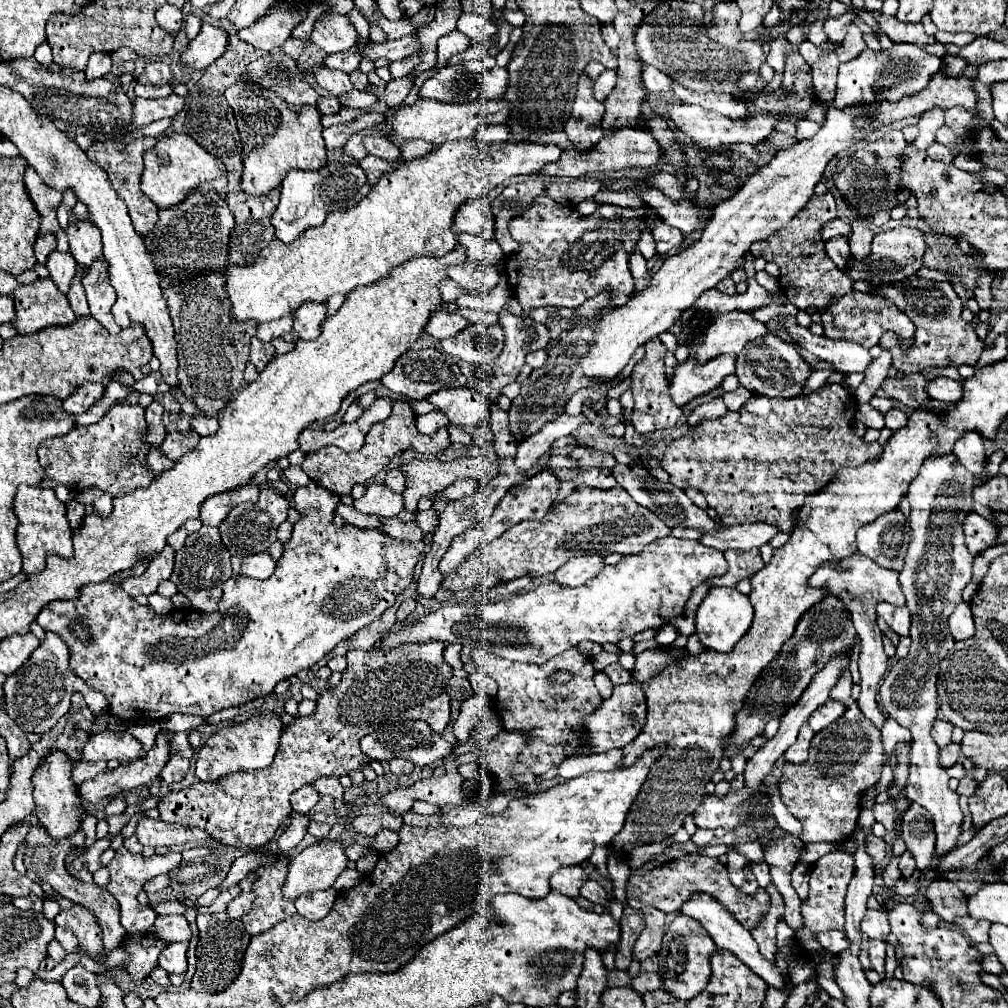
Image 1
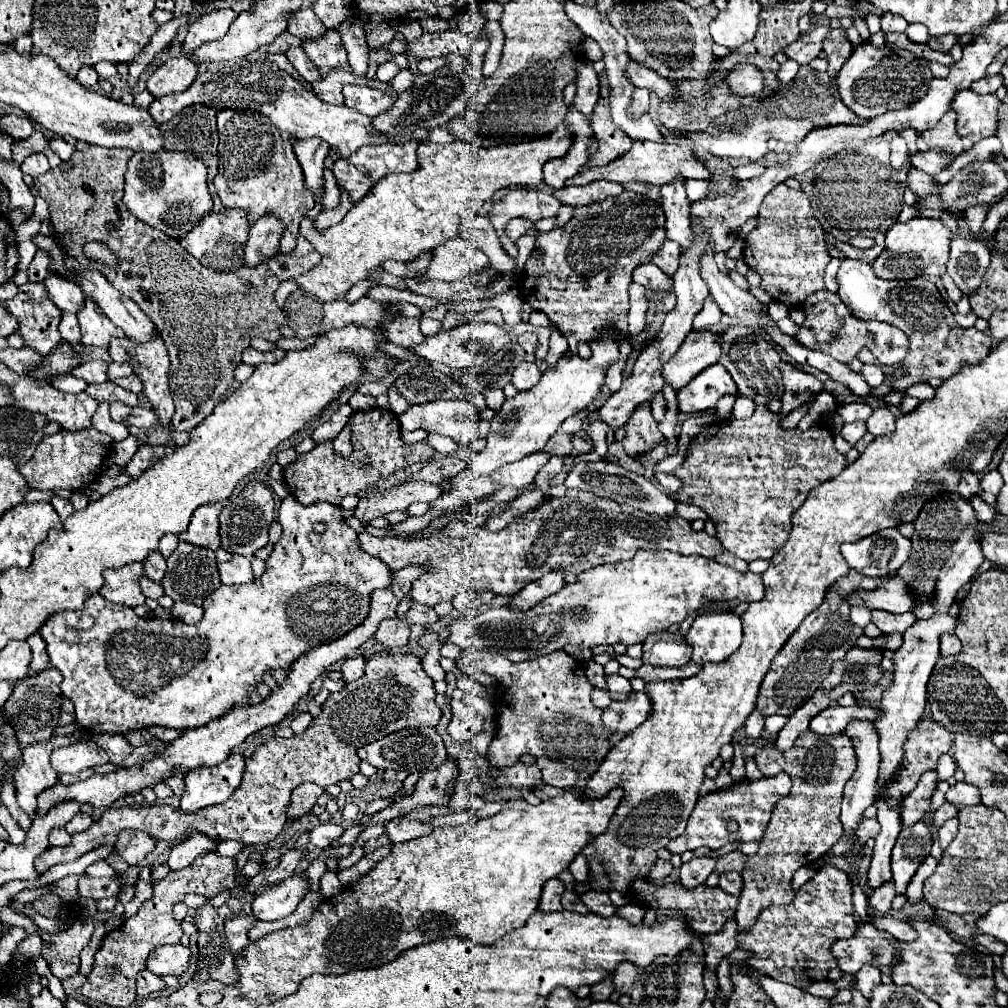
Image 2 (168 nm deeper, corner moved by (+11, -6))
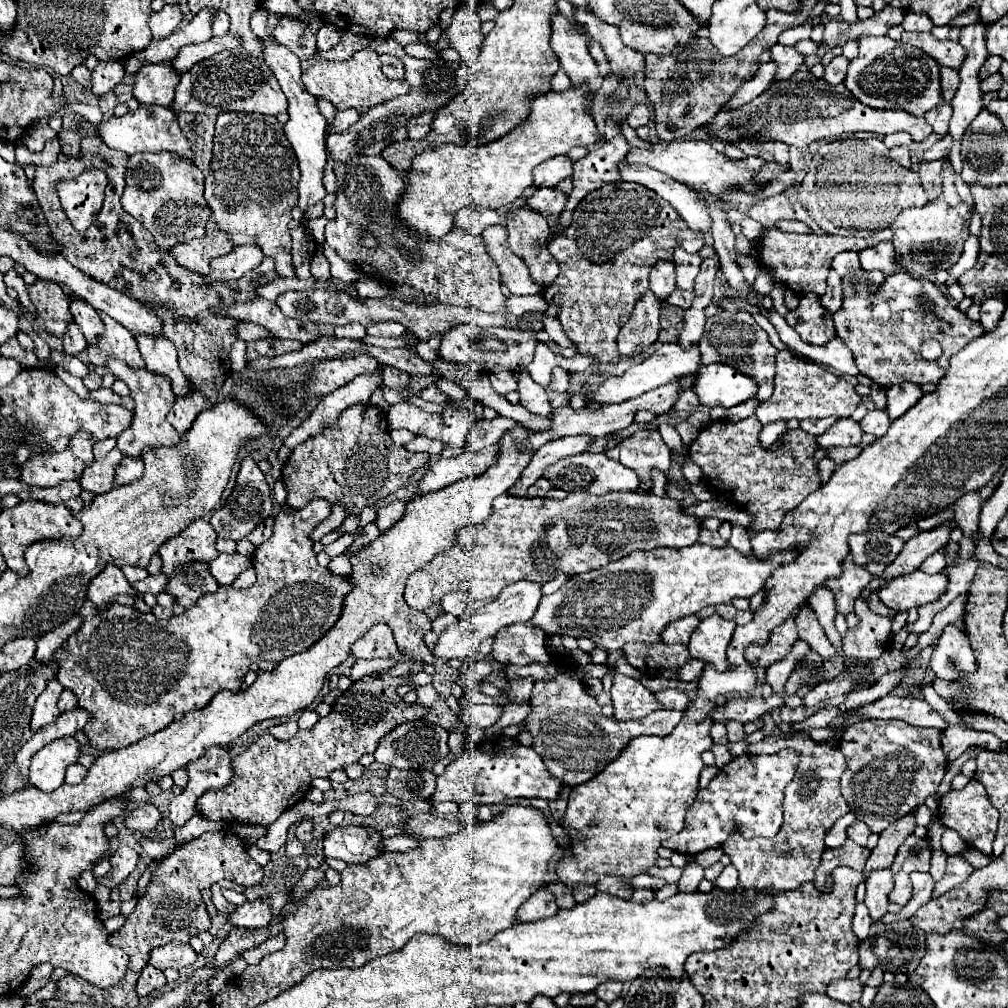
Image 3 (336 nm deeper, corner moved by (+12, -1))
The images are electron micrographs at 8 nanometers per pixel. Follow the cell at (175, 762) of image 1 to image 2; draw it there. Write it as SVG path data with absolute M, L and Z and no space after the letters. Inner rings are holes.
M180 770L172 772L172 776L170 776L170 778L166 778L164 782L172 788L172 792L174 792L174 794L178 794L178 796L182 796L182 794L184 794L184 772L180 772Z

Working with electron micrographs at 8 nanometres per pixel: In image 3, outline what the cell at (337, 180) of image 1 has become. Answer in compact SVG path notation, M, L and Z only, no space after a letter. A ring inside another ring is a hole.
M253 245L237 247L223 257L211 259L211 273L205 277L205 283L213 285L217 281L241 279L247 271L259 267L261 261L263 261L263 253L257 245L255 247Z

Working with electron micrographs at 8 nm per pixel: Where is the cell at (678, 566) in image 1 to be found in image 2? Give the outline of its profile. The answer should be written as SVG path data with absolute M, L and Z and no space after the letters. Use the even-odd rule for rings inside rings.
M642 550L632 560L582 572L574 584L566 584L528 612L498 606L474 618L450 620L446 640L466 650L496 648L506 660L524 662L562 650L566 644L594 648L620 642L630 646L644 642L648 634L666 630L670 624L680 624L710 600L726 600L734 608L740 602L754 602L762 596L764 586L758 574L740 574L704 556Z

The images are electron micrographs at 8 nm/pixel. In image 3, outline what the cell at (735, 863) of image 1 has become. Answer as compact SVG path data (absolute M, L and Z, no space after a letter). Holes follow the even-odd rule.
M727 865L721 871L721 875L717 877L715 885L721 887L721 889L725 889L725 891L733 891L737 887L737 871L735 871L735 867L733 865Z

